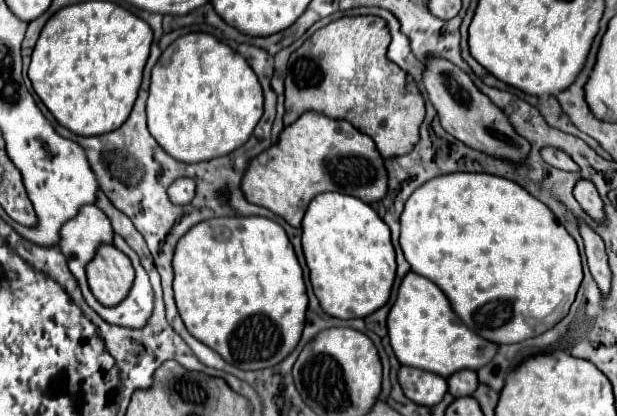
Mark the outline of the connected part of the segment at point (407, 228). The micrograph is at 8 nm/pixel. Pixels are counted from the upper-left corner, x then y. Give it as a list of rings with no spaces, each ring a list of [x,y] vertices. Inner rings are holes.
[[[468,172],[436,176],[428,184],[422,184],[418,190],[414,190],[414,194],[406,200],[404,212],[400,216],[400,224],[402,224],[400,246],[402,246],[406,260],[410,262],[412,270],[424,278],[430,278],[448,296],[452,310],[456,314],[460,314],[460,320],[470,330],[474,330],[482,338],[498,342],[498,344],[522,342],[526,338],[534,338],[534,336],[550,330],[554,324],[558,324],[568,314],[570,304],[574,302],[578,286],[582,282],[582,260],[580,260],[576,240],[566,232],[564,226],[560,226],[556,222],[554,214],[550,212],[550,208],[546,204],[542,204],[538,198],[534,198],[530,192],[526,192],[522,186],[518,186],[516,182],[512,182],[508,178],[500,178],[500,176],[492,176],[492,174],[468,174]]]

